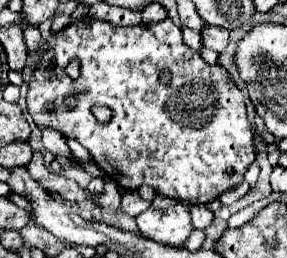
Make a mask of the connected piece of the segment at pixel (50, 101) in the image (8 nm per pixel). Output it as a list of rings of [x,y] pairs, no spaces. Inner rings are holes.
[[[85,16],[53,34],[49,38],[49,50],[37,62],[35,76],[29,84],[27,110],[39,128],[51,126],[65,138],[77,138],[77,142],[89,150],[93,162],[117,186],[137,190],[139,186],[147,184],[155,188],[159,196],[181,200],[191,206],[211,204],[211,200],[217,200],[221,194],[239,186],[243,174],[255,160],[253,128],[247,120],[245,98],[241,90],[235,86],[229,72],[221,64],[207,64],[199,52],[193,52],[183,42],[181,30],[173,24],[171,18],[159,24],[137,24],[121,28]],[[71,58],[79,58],[81,64],[81,74],[77,80],[65,74],[65,66]],[[51,60],[57,62],[53,78],[45,70],[45,64]],[[165,70],[171,74],[169,84],[163,84],[159,78]],[[71,90],[79,92],[79,102],[69,110],[63,100]],[[93,104],[111,108],[113,118],[107,124],[95,120],[91,112]],[[225,170],[235,170],[235,174],[229,180],[223,180]]]

